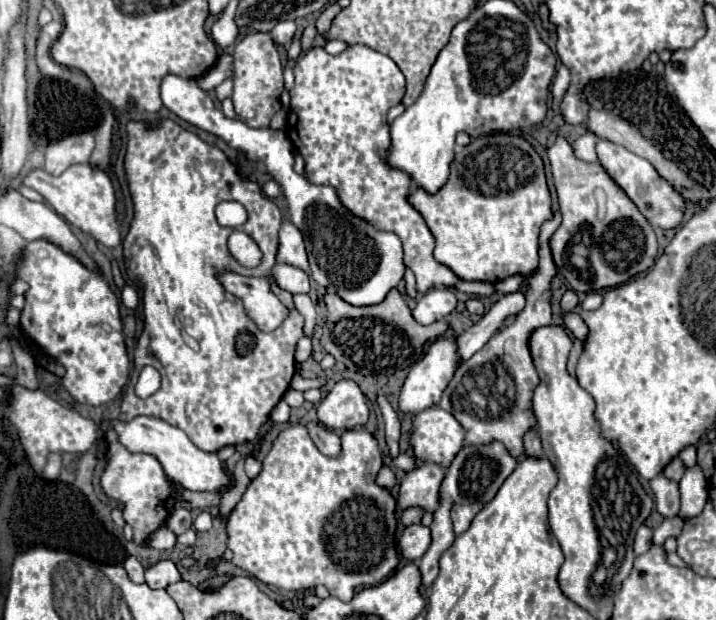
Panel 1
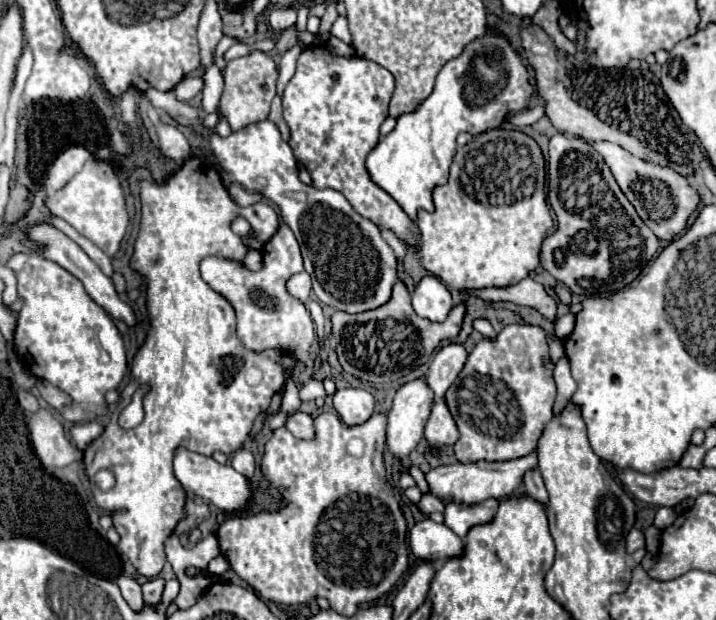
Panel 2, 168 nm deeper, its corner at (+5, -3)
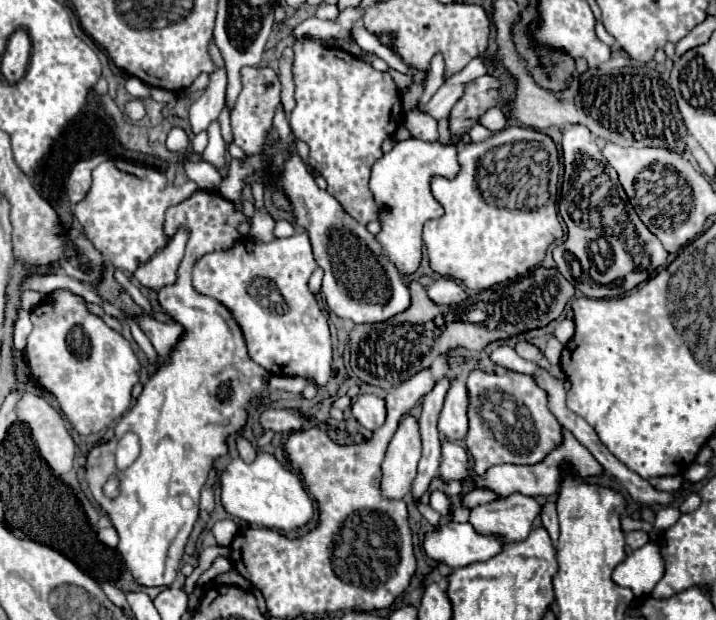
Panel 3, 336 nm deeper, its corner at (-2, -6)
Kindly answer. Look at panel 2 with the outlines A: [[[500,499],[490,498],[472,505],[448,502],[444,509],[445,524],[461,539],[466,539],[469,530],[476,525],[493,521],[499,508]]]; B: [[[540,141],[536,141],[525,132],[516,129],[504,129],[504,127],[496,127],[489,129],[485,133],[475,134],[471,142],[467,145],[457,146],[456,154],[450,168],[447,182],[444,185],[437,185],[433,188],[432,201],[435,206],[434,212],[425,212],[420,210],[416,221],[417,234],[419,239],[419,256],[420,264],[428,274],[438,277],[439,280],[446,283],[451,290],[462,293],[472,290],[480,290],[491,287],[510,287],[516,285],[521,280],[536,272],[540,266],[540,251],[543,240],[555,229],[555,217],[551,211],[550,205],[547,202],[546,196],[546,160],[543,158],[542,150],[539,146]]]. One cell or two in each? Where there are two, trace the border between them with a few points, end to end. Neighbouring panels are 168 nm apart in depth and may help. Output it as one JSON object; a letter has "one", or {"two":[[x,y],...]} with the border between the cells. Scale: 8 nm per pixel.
{"A":"one","B":"one"}

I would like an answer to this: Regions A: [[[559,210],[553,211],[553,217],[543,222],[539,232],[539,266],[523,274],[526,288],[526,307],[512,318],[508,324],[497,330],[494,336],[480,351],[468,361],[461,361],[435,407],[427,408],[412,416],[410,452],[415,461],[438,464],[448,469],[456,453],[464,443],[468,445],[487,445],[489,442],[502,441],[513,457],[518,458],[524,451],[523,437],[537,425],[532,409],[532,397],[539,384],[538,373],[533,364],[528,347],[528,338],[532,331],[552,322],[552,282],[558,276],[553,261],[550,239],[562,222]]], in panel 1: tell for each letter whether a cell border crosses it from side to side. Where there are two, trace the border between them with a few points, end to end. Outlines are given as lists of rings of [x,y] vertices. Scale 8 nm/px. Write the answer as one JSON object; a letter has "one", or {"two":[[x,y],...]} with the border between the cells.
{"A":{"two":[[435,407],[446,409],[453,415],[464,431],[465,442]]}}

